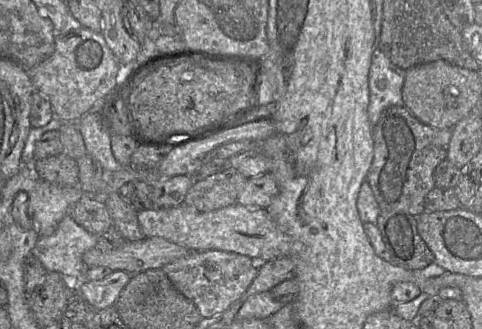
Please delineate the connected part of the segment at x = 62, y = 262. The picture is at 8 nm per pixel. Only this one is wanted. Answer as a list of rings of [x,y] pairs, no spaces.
[[[67,214],[52,235],[39,237],[31,250],[31,255],[34,255],[42,263],[47,272],[57,272],[69,279],[71,283],[79,284],[87,281],[88,268],[83,263],[82,256],[86,251],[95,248],[97,241],[96,235],[87,232]]]

